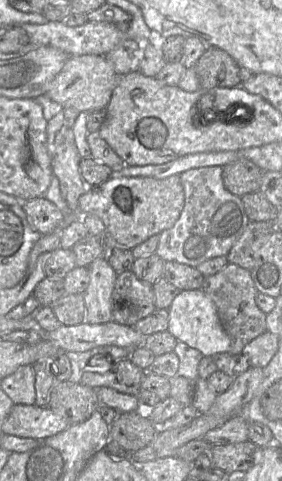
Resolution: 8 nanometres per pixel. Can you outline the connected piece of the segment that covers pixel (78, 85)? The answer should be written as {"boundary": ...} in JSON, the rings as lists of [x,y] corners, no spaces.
{"boundary":[[[104,55],[69,56],[45,94],[63,107],[73,107],[79,112],[105,109],[118,78],[119,75]]]}

